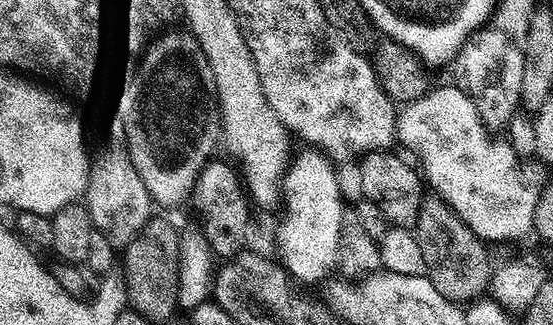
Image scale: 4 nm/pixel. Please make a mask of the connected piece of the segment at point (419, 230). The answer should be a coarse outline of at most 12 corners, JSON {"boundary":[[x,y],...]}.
{"boundary":[[437,194],[415,236],[430,270],[469,303],[490,288],[486,244]]}

